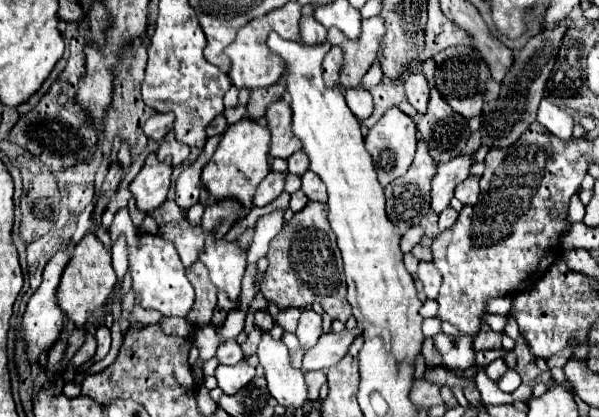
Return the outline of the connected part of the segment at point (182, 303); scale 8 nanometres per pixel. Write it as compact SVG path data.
M121 208L115 214L113 224L109 226L111 240L117 242L119 236L125 236L127 246L129 246L129 274L133 280L133 292L137 298L141 298L141 308L153 308L159 310L163 316L187 316L195 302L195 292L191 282L185 276L185 266L175 250L175 246L157 236L157 234L147 234L139 232L131 218L127 208Z

